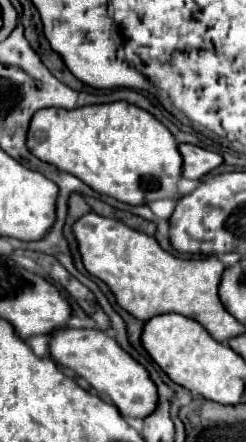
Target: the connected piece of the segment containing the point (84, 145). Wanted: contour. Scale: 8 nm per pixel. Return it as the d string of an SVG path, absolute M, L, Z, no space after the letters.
M127 102L83 106L77 110L39 110L29 126L27 148L39 160L131 206L175 198L177 184L183 178L183 158L175 136L153 114Z

